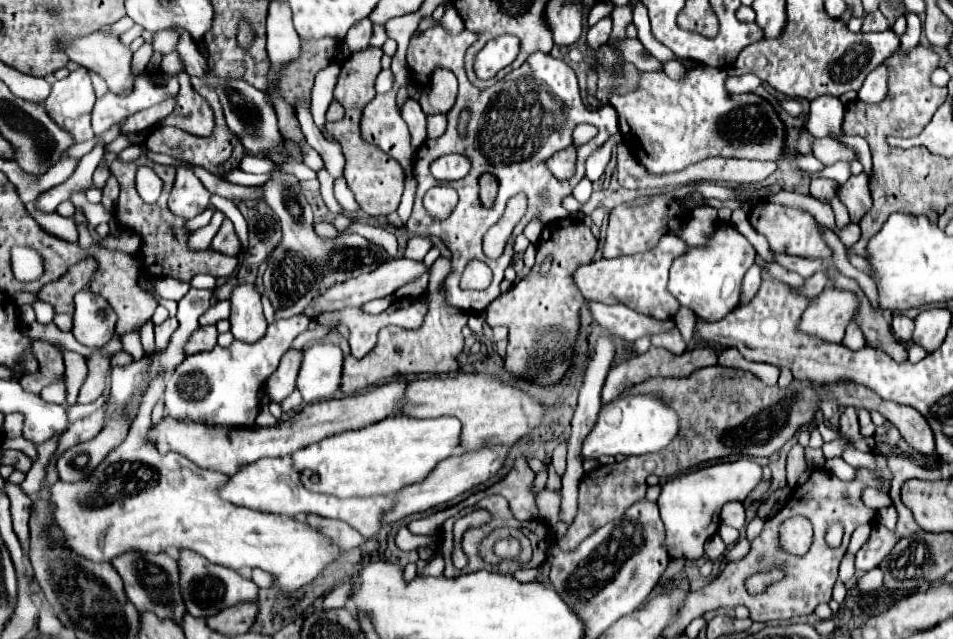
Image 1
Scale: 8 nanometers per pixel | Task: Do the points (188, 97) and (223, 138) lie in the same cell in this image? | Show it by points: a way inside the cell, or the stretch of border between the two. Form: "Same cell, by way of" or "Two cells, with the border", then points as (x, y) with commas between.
Two cells, with the border (159, 125), (161, 127), (178, 127), (198, 137), (209, 137), (213, 132), (213, 110), (209, 102), (200, 93), (195, 91), (190, 77)

